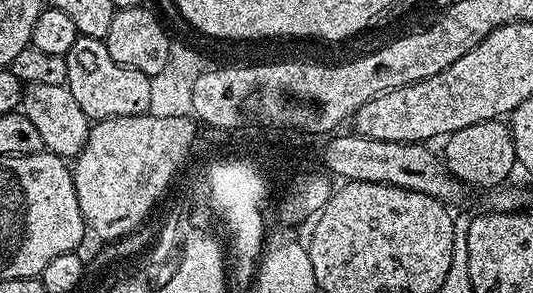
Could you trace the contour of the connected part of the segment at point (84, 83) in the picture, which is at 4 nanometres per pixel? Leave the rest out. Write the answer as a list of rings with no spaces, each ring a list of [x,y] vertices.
[[[80,35],[77,41],[73,41],[73,49],[69,49],[67,57],[67,85],[72,91],[74,100],[81,105],[81,110],[91,121],[112,119],[113,117],[133,117],[134,115],[146,115],[150,109],[149,93],[152,76],[141,73],[137,69],[129,69],[113,57],[109,57],[109,49],[106,42],[94,39],[88,35]]]

